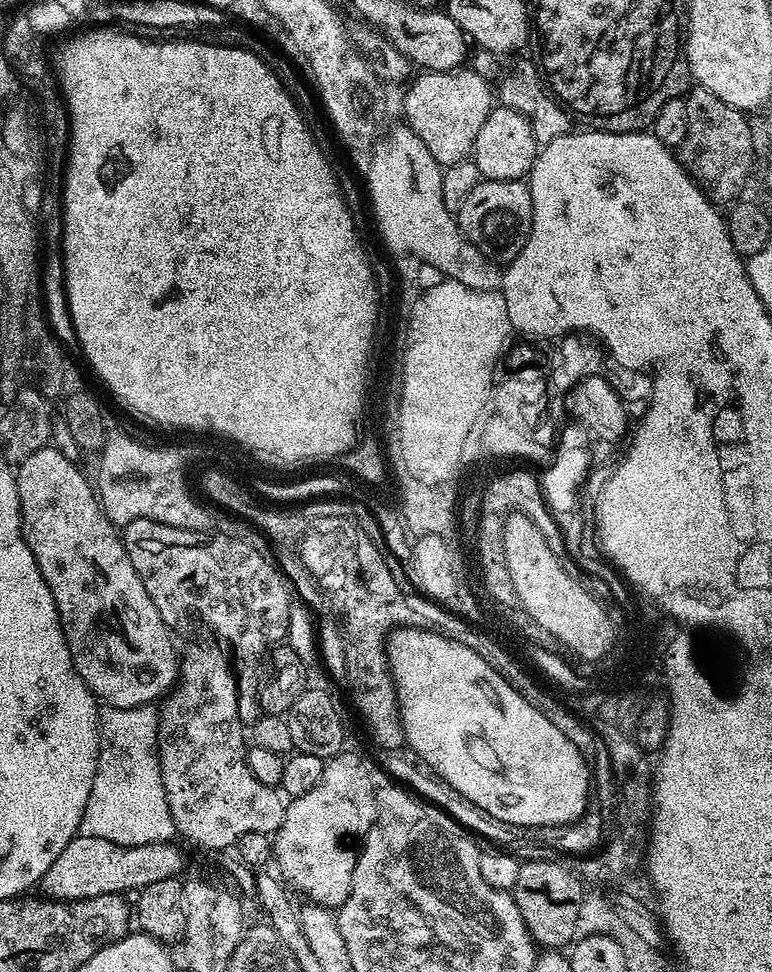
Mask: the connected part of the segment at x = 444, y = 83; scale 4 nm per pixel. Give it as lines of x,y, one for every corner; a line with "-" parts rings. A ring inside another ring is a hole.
464,66
443,72
421,71
404,90
407,127
422,138
426,150
434,154
437,162
447,166
469,159
472,147
476,145
478,130
482,130
482,122
486,122
494,107
493,85
473,72
471,67

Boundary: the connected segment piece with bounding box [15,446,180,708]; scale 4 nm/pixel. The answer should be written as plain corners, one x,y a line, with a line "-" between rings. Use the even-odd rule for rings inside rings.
49,446
30,454
30,458
26,458
18,465
15,474
18,498
20,499
20,517
24,523
24,541
28,543
38,562
38,570
42,574
46,586
50,586
50,594
54,594
54,602
60,615
62,630
70,650
70,658
74,662
82,682
86,682
86,686
97,701
103,702
109,708
133,708
143,704
152,704
167,696
175,688
180,675
180,660
178,652
176,656
175,646
172,645
172,636
168,633
171,632
169,625
164,623
162,614
158,614
158,606
154,606
150,594
146,594
146,586
142,586
142,578
138,578
138,570
134,570
134,562
130,562
130,554
126,554
124,541
117,525
109,520
108,515
100,506
93,481
89,477
87,480
80,473
79,466
66,453
59,452
55,446

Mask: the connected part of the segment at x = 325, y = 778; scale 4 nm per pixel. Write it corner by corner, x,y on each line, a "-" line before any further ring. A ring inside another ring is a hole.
345,750
327,761
322,778
310,794
293,796
287,801
282,826
274,833
274,864
280,867
278,876
293,893
301,892
305,901
339,909
350,894
350,878
354,874
357,849
352,840
359,841
370,830
376,817
376,788
364,760
356,752

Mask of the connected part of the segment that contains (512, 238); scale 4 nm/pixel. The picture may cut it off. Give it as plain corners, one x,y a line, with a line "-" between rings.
481,179
480,184
474,186
474,190
470,190
466,202
462,202
458,219
460,229
464,231
464,237
476,247
476,251
493,262
513,260
524,249
524,243
532,229
532,199
527,183
524,180

